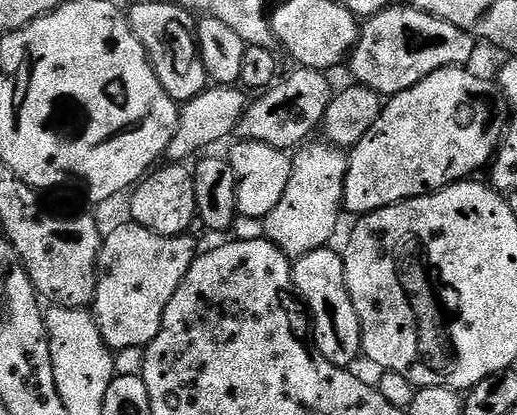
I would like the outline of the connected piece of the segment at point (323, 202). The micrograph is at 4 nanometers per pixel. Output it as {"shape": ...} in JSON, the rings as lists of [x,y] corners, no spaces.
{"shape":[[[325,140],[313,142],[293,155],[294,167],[288,180],[288,188],[284,188],[280,204],[276,204],[276,208],[268,212],[265,220],[243,214],[234,218],[230,230],[235,241],[267,237],[294,260],[303,258],[313,250],[321,250],[329,243],[326,241],[338,230],[338,217],[343,217],[344,214],[342,197],[346,183],[348,154],[345,149]]]}

